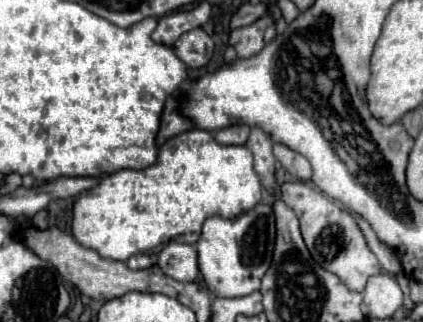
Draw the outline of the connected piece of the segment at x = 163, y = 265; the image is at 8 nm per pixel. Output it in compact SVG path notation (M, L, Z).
M169 242L157 258L159 268L179 282L193 282L199 274L197 268L197 250L191 244L181 242Z

